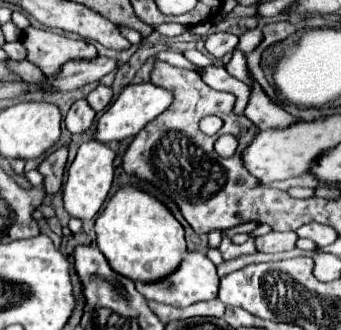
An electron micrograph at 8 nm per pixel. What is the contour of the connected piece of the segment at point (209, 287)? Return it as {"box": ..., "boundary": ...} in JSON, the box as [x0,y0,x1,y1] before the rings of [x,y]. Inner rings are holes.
{"box":[135,252,219,308],"boundary":[[[187,252],[183,258],[183,264],[181,264],[179,272],[175,272],[175,276],[167,276],[167,280],[161,280],[159,284],[135,284],[135,286],[147,300],[185,308],[185,306],[201,302],[201,300],[217,298],[219,276],[217,276],[215,264],[203,252]]]}

